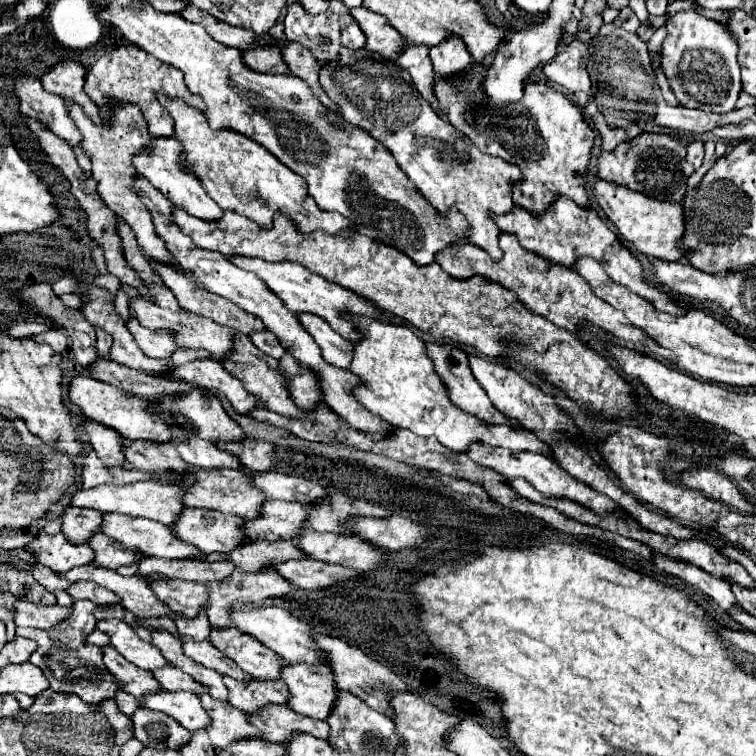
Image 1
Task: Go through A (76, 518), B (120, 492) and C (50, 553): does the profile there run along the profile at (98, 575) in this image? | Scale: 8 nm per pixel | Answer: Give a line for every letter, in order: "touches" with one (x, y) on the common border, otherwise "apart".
A: apart
B: apart
C: touches (74, 566)

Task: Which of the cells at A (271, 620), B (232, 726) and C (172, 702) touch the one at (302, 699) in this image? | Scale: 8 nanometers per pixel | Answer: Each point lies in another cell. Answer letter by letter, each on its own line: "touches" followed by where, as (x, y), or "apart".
A: touches (306, 662)
B: apart
C: apart

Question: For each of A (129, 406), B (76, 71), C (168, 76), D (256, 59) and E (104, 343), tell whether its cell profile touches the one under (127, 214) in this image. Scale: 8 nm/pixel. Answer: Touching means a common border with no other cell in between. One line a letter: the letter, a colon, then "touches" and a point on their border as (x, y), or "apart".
A: apart
B: touches (85, 112)
C: touches (139, 110)
D: apart
E: apart

